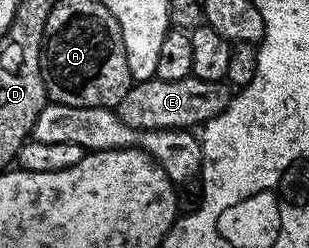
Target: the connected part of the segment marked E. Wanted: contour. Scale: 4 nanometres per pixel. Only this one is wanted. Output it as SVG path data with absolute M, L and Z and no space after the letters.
M193 76L184 80L160 80L152 77L147 82L134 82L124 100L120 100L116 113L124 120L124 124L128 124L135 132L190 130L201 127L220 112L224 112L231 97L231 87L225 81L209 82Z

